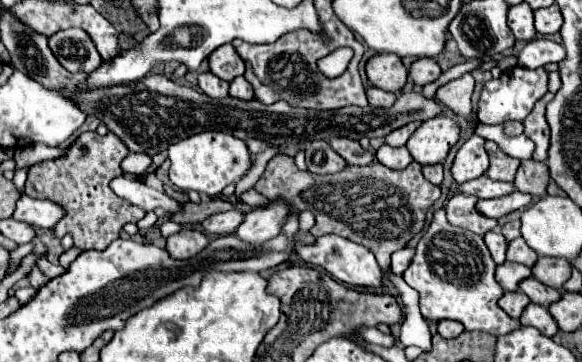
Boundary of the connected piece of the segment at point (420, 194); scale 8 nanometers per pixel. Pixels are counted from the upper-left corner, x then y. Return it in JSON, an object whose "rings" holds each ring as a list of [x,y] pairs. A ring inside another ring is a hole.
{"rings":[[[284,153],[270,159],[254,189],[268,201],[282,199],[296,213],[304,209],[312,211],[316,217],[316,225],[310,229],[312,235],[336,233],[368,247],[376,255],[382,271],[390,267],[390,255],[406,247],[406,243],[424,229],[428,209],[440,199],[440,187],[422,175],[422,165],[416,161],[402,171],[388,169],[374,161],[364,167],[348,165],[334,175],[312,175],[310,171],[300,171],[294,159]]]}

